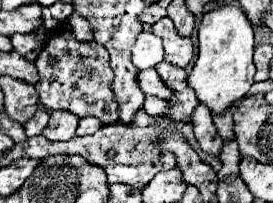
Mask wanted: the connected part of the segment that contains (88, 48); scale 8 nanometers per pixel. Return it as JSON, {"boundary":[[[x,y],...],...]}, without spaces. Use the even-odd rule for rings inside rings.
{"boundary":[[[60,27],[50,33],[44,49],[38,53],[36,69],[40,81],[36,91],[46,109],[68,109],[78,117],[94,115],[104,125],[118,121],[118,103],[112,93],[112,67],[108,61],[108,51],[96,41],[78,41],[68,27]]]}

